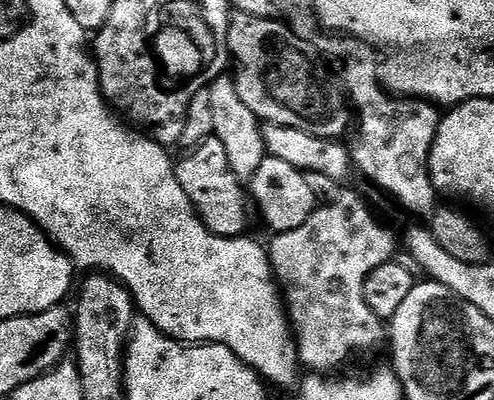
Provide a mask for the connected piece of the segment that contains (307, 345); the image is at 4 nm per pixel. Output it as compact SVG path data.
M355 200L352 204L339 204L340 202L327 202L322 206L316 207L315 213L306 220L301 226L297 226L297 230L289 230L288 232L280 232L274 237L271 248L269 244L269 255L271 258L271 271L277 281L277 287L285 301L285 311L291 330L295 338L295 345L299 351L300 365L308 373L311 374L331 374L334 368L339 368L346 362L350 356L355 356L358 352L367 352L370 348L375 348L379 343L385 340L385 324L377 318L377 314L373 314L373 310L369 310L369 306L365 302L363 295L365 294L365 278L369 278L369 274L373 274L373 270L377 270L377 266L388 264L390 260L396 259L395 253L395 236L387 228L382 228L377 221L371 217L371 212L362 204L361 201Z

